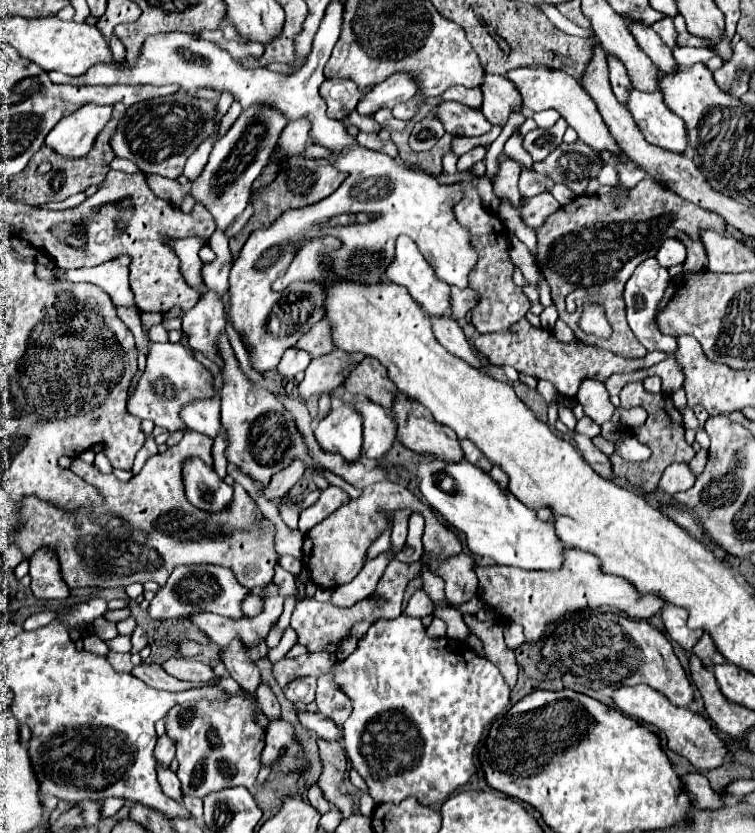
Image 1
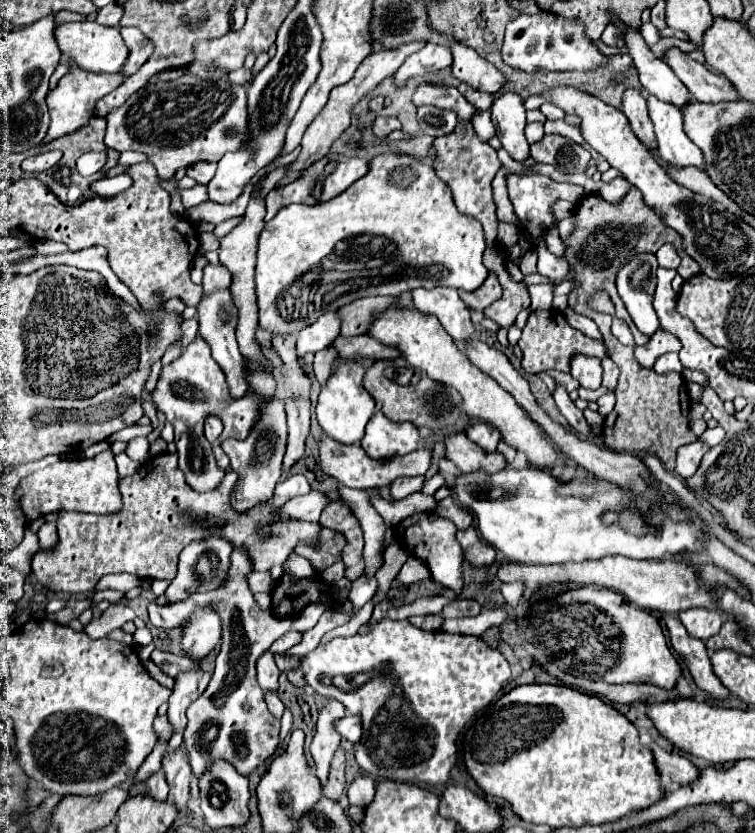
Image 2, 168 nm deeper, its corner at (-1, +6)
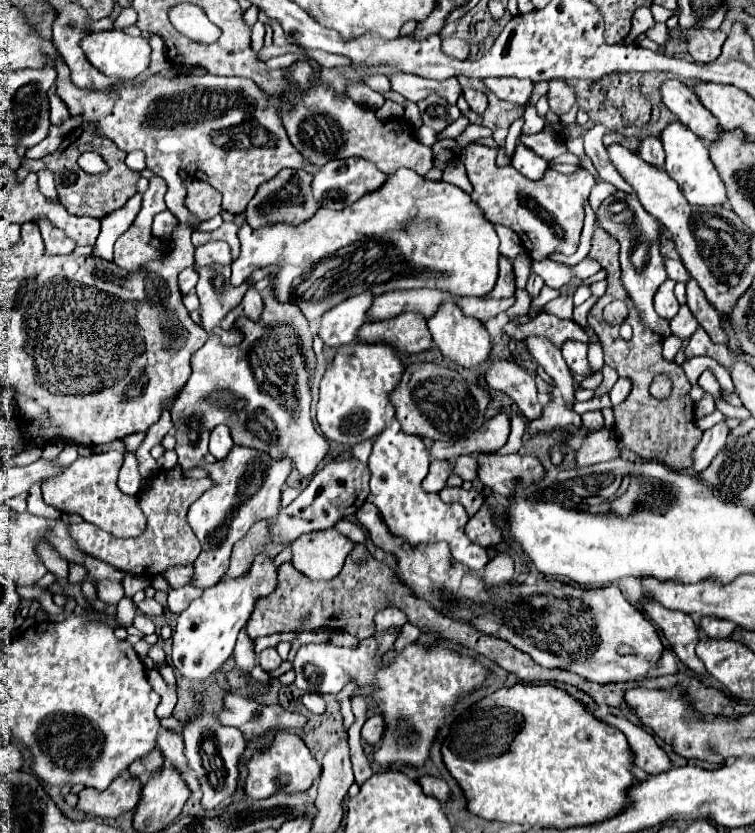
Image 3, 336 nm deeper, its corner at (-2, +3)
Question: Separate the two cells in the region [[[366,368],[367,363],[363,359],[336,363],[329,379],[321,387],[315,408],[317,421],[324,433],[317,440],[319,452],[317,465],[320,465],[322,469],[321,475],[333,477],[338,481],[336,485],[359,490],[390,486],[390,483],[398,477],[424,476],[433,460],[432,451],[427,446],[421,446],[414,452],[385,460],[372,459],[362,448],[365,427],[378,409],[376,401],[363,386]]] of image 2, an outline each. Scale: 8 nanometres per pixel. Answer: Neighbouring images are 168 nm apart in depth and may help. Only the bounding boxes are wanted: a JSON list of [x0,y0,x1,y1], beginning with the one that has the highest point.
[[315,359,378,445],[317,434,433,490]]

